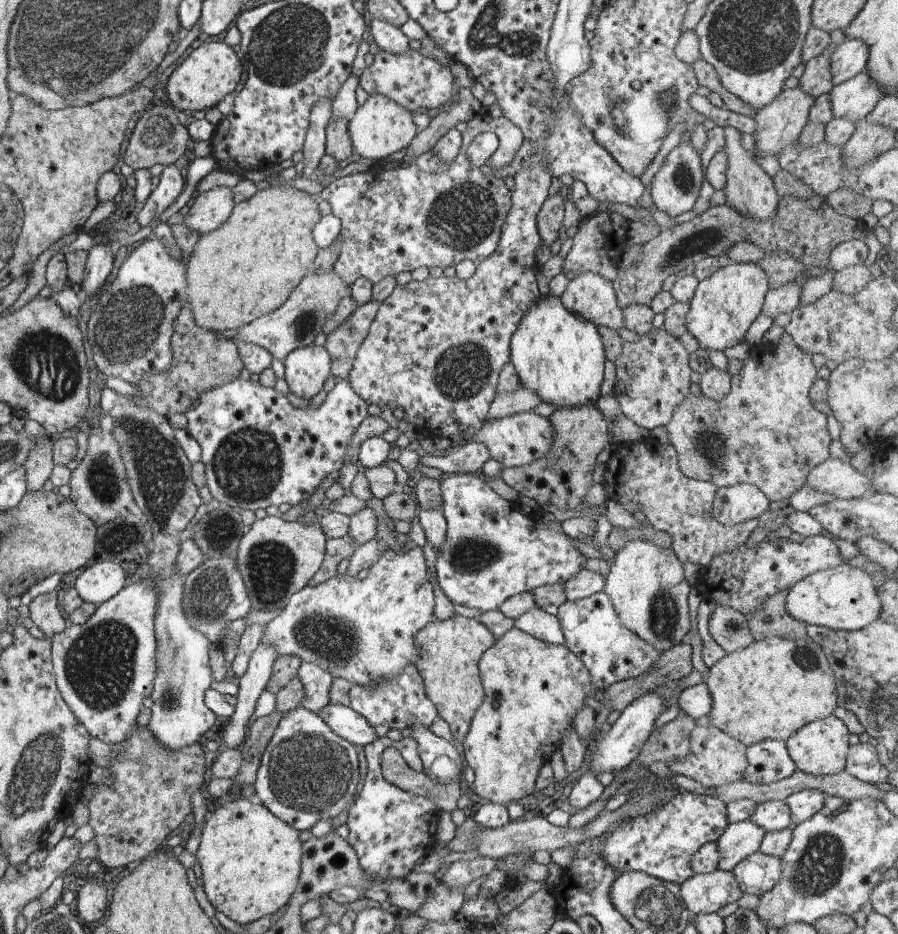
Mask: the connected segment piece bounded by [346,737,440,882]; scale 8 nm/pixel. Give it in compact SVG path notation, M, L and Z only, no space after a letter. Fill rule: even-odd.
M378 737L376 742L372 742L372 744L364 747L368 763L368 774L364 780L364 786L362 786L353 805L349 808L348 820L346 820L346 824L350 829L350 835L346 842L356 851L362 869L366 874L374 876L376 882L379 880L386 882L386 880L395 880L396 878L408 876L408 872L413 872L412 868L414 868L416 862L420 858L428 856L437 844L436 830L440 812L438 804L432 798L410 795L408 792L400 790L398 786L386 782L384 776L382 776L382 754L389 747L398 748L400 755L416 754L416 758L418 758L418 742L413 737L403 738L402 740L398 740L398 742L394 742L394 740L390 740L387 737Z

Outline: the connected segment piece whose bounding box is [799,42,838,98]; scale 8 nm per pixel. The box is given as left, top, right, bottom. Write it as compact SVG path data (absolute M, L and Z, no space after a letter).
M830 42L828 49L824 50L821 56L816 56L816 58L804 63L805 70L799 79L799 86L814 98L818 98L822 94L828 94L833 90L831 58L836 46L838 44Z

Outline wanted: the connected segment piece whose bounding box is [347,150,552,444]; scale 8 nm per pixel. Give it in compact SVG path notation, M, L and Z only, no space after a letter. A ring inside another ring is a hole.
M534 150L532 156L528 156L528 160L523 160L522 168L520 172L516 172L514 176L514 190L511 191L511 208L502 224L501 228L501 238L499 246L496 251L488 256L487 260L477 265L476 273L468 280L461 280L460 278L447 278L446 276L440 276L440 278L428 277L422 282L411 281L408 284L402 284L402 286L397 285L394 288L391 296L388 296L387 300L381 304L381 308L369 327L369 334L366 339L362 342L356 358L354 360L351 373L347 379L352 386L352 390L356 392L357 396L360 396L364 402L368 405L375 404L384 411L385 409L390 409L391 411L397 408L402 408L404 416L402 419L406 422L410 422L415 427L415 430L421 437L427 437L430 439L436 439L445 437L450 439L452 442L465 443L470 442L472 434L477 432L485 424L488 412L490 411L492 402L497 396L497 385L499 382L500 372L502 368L511 362L511 351L510 342L512 339L512 334L516 332L524 312L541 299L541 293L539 292L537 286L537 276L534 272L536 268L536 248L540 246L541 239L538 233L537 226L537 215L543 203L549 198L548 190L552 182L552 176L548 172L548 162L546 162L546 154L542 150Z

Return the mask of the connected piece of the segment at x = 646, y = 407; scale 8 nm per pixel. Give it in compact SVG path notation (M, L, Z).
M660 328L638 340L624 341L622 354L614 362L618 382L613 393L624 416L648 431L668 424L674 410L691 394L689 362L689 354L679 338Z

